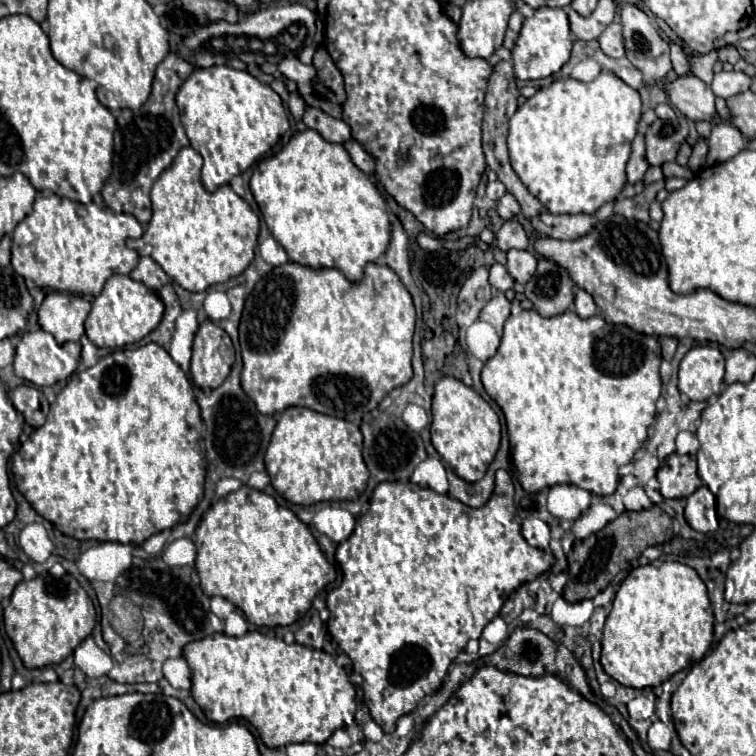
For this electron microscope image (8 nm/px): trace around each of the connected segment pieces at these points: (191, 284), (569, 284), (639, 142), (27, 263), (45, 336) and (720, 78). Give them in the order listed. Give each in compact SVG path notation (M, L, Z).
M182 148L176 156L176 162L156 180L152 186L152 220L148 224L148 232L144 232L144 244L152 246L152 258L162 266L162 270L178 282L188 292L204 292L208 286L226 282L234 276L240 276L246 266L254 260L254 246L258 238L258 216L252 208L226 184L220 186L214 194L206 192L200 180L203 159L194 148Z
M538 260L536 274L526 282L524 296L544 318L564 314L574 302L574 282L566 268L552 260Z
M636 134L636 138L632 140L632 154L630 154L630 160L628 160L628 166L626 166L628 184L642 182L644 172L648 170L648 162L646 162L644 150L646 150L646 146L644 146L644 136L642 136L642 134Z
M38 194L34 202L34 218L32 212L14 228L12 232L12 266L26 280L36 282L40 288L60 290L60 292L76 292L98 296L102 292L104 282L114 274L130 274L138 264L138 252L126 246L126 238L140 238L142 226L132 214L116 214L108 210L102 200L94 200L90 204L80 204L56 194Z
M44 330L26 332L16 346L14 372L16 372L16 376L20 376L20 378L24 378L36 386L52 386L58 380L74 374L74 370L80 364L80 354L81 345L78 342L66 342L66 344L58 346L50 333L44 332Z
M718 72L714 74L714 80L712 80L712 90L716 96L728 100L740 92L746 92L752 84L752 78L746 76L744 72Z

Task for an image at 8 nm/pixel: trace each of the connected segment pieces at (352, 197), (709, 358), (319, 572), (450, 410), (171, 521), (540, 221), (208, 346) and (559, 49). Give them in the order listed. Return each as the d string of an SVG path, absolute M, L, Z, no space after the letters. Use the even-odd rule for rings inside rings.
M304 130L284 146L276 156L264 158L250 178L250 190L258 202L264 222L272 236L282 244L292 262L312 268L338 268L350 282L362 278L366 264L376 262L390 244L388 208L370 176L366 176L348 156L342 144L324 140L316 130Z
M694 346L680 362L678 390L690 400L704 402L720 392L724 356L716 346Z
M242 486L236 492L216 500L196 528L196 572L206 596L222 596L236 604L248 622L256 626L290 626L300 620L312 606L314 596L334 580L334 568L328 564L310 528L298 516L276 504L276 500L260 490Z
M444 376L434 386L432 396L432 446L442 460L466 482L476 482L496 456L500 446L500 420L492 406L480 398L470 386L452 376Z
M146 344L140 348L126 348L112 352L92 368L86 368L74 374L64 390L56 396L56 402L50 404L50 412L46 416L46 424L30 434L30 438L21 444L18 451L11 457L11 472L14 475L16 488L24 494L24 498L32 504L32 508L52 522L62 534L72 536L76 540L100 540L100 542L122 542L140 546L152 534L164 532L182 524L190 518L194 508L204 496L204 476L206 476L206 460L200 446L200 406L196 404L192 384L188 382L182 368L170 358L170 354L160 344Z
M540 214L532 218L532 226L536 232L558 240L576 240L580 236L586 236L596 224L598 220L590 214L576 214L576 216Z
M206 320L196 332L196 348L192 348L192 380L200 388L218 388L234 364L234 346L230 336Z
M538 8L532 18L526 18L512 48L514 74L518 80L538 80L558 72L570 58L572 36L564 8Z

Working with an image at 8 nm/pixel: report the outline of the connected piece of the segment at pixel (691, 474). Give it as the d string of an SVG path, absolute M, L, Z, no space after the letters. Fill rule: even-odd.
M676 452L662 462L656 478L660 484L658 490L664 498L688 498L702 484L696 472L696 460Z

